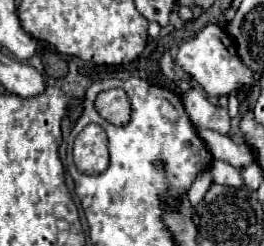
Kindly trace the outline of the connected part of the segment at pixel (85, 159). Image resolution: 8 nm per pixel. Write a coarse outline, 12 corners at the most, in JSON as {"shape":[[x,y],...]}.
{"shape":[[101,125],[77,135],[75,161],[85,175],[109,167],[107,135]]}

